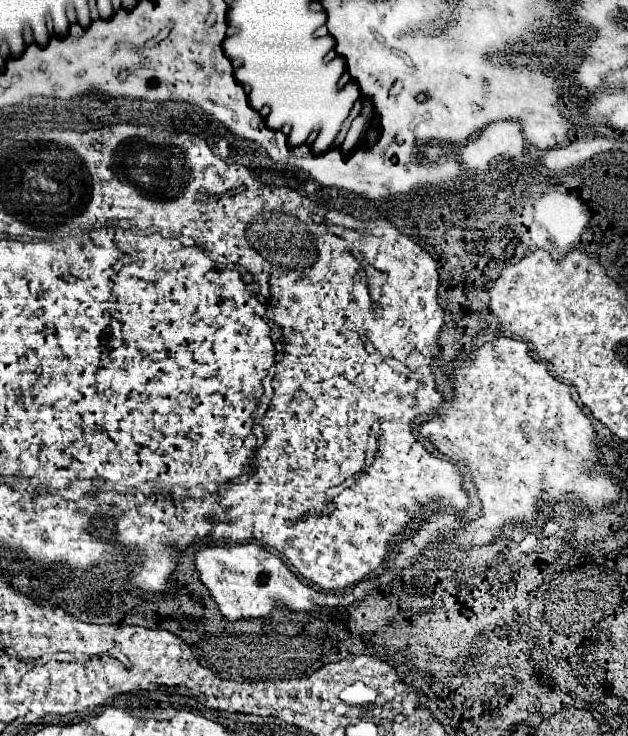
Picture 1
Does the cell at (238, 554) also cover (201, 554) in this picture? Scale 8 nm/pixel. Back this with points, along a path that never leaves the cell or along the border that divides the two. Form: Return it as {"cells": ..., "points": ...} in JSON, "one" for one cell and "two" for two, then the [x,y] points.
{"cells":"one","points":[[221,556]]}

